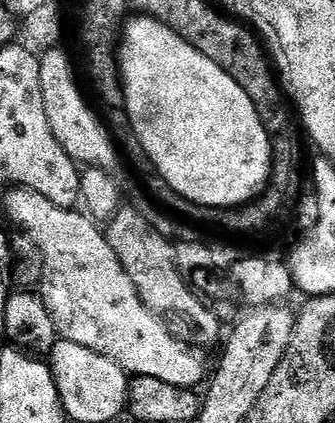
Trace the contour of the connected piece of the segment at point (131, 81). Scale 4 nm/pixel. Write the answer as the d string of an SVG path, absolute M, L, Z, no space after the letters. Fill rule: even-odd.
M136 16L123 27L122 41L118 46L118 74L122 79L124 88L124 105L126 115L128 114L128 122L132 125L131 133L142 144L142 148L154 164L154 168L158 168L162 180L166 180L166 184L170 184L170 188L174 188L174 192L178 196L190 200L196 206L211 208L213 211L215 211L214 209L221 209L220 211L228 212L233 208L240 208L236 206L242 205L243 202L250 201L259 192L260 185L262 185L262 190L265 183L269 181L272 172L274 146L262 124L262 120L258 116L258 112L254 108L254 104L250 100L250 96L246 96L246 92L242 92L239 84L222 68L218 68L218 64L214 64L214 60L202 56L202 52L198 52L198 48L194 48L189 42L182 40L182 36L175 34L166 24L162 24L157 18Z

